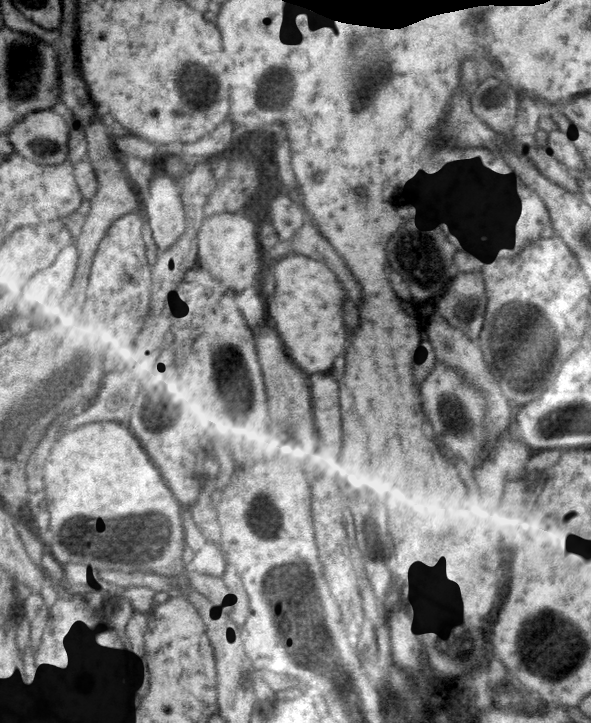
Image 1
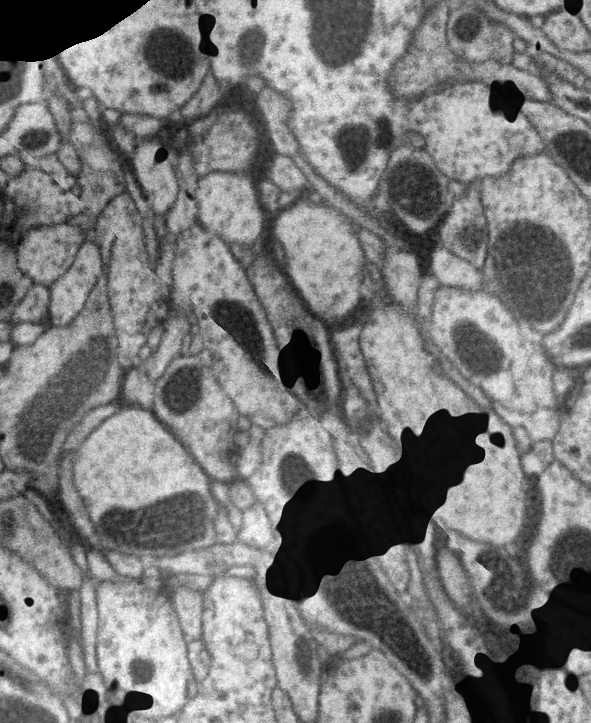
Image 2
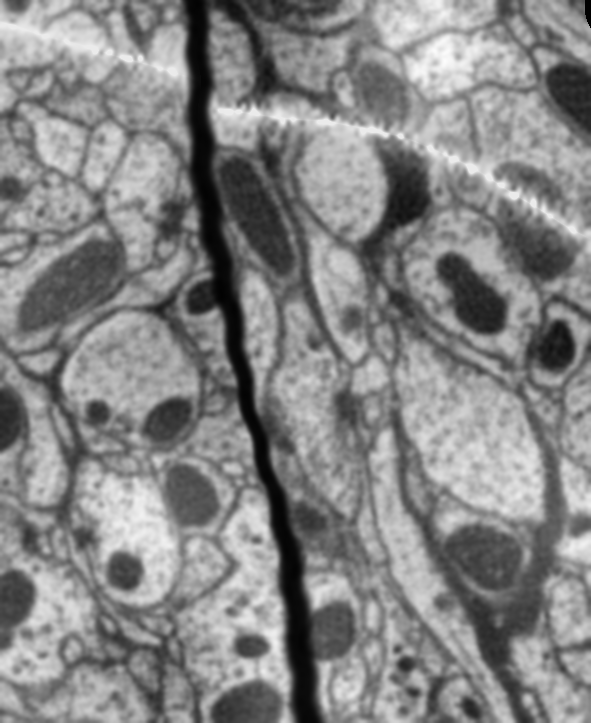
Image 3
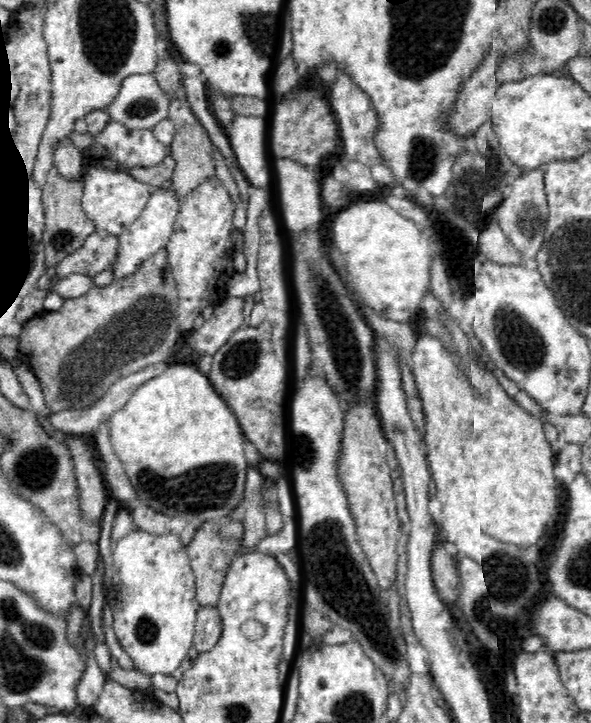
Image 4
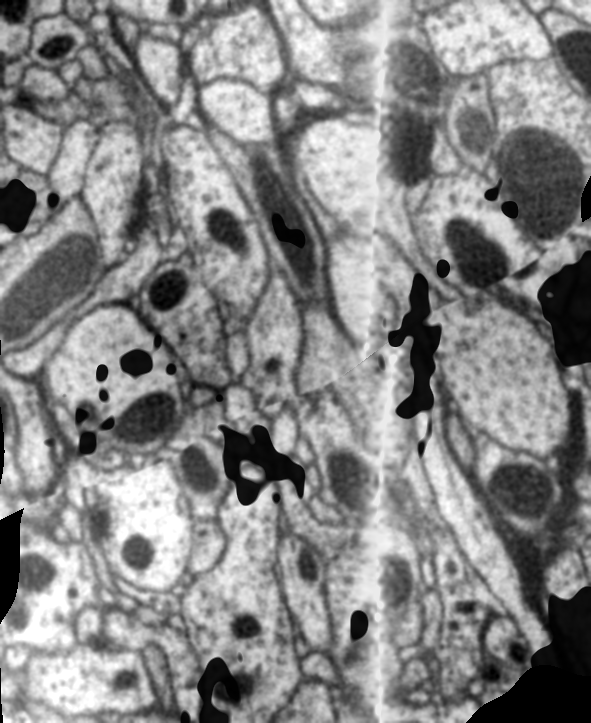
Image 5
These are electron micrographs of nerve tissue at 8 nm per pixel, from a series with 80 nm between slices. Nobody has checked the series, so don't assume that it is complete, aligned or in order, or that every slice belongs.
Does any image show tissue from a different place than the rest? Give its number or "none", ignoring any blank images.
none

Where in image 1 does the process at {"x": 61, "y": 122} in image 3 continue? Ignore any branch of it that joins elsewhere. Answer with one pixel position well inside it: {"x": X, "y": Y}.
{"x": 31, "y": 249}

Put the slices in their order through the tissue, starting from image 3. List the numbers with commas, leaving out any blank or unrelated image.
3, 5, 4, 2, 1

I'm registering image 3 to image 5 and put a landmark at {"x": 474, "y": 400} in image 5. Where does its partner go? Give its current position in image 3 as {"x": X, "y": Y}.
{"x": 434, "y": 452}

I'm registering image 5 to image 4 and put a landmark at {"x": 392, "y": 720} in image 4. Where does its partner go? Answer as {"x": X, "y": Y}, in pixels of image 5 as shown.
{"x": 425, "y": 595}

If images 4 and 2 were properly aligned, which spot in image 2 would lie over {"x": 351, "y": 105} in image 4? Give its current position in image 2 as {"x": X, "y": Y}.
{"x": 279, "y": 104}

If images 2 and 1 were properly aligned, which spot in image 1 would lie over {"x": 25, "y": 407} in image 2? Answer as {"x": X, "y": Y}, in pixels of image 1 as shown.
{"x": 5, "y": 404}

